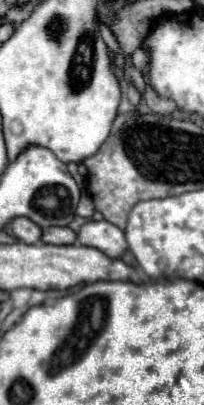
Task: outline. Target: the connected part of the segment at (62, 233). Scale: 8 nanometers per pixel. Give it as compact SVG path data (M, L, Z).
M48 227L42 233L42 241L52 245L72 245L76 241L76 233L70 227Z

